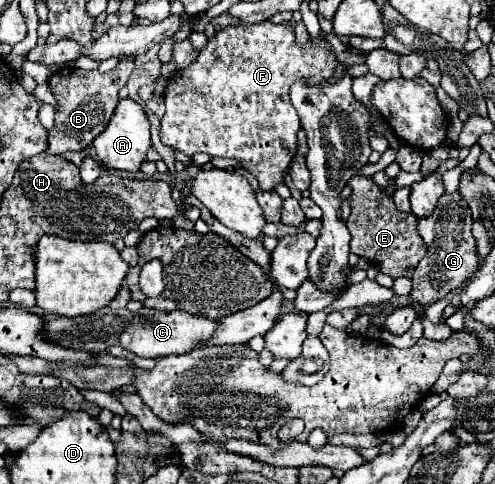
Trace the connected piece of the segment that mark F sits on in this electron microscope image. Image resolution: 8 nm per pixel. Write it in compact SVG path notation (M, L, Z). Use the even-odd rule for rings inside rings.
M265 20L257 26L223 28L207 42L195 62L169 78L163 94L167 112L161 118L161 142L187 156L205 152L213 158L235 158L259 180L261 190L273 190L275 184L283 182L283 174L289 170L297 152L299 118L289 100L291 84L303 80L313 86L317 82L313 76L321 76L321 82L325 82L333 76L337 64L337 56L325 38L311 38L309 44L297 46L295 30L289 22L273 24L271 20Z

